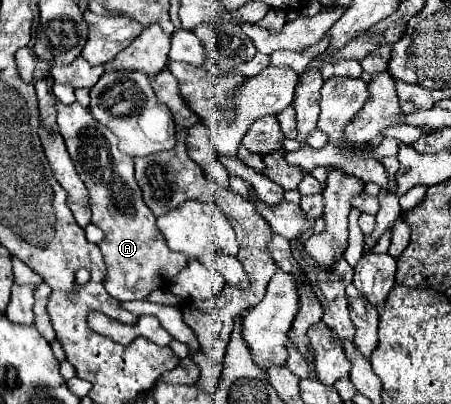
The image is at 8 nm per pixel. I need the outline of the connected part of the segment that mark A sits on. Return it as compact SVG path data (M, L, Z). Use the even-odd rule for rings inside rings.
M57 103L57 111L57 125L65 139L67 151L81 181L89 189L93 211L91 223L105 231L105 239L99 243L107 265L105 289L121 303L145 299L151 291L165 287L189 259L183 253L171 253L171 249L165 245L165 237L161 237L161 231L155 225L155 215L145 205L141 189L133 177L133 157L119 151L117 137L97 119L93 119L89 109L77 103Z

